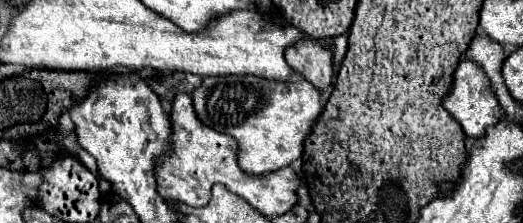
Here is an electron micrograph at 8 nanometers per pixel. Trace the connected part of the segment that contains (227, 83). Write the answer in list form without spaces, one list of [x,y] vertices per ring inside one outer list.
[[[216,75],[206,77],[198,89],[192,93],[194,109],[198,119],[226,135],[232,135],[240,145],[240,167],[250,175],[264,175],[282,167],[288,167],[302,155],[302,143],[322,113],[320,91],[306,79],[292,81],[274,81],[256,75]]]

